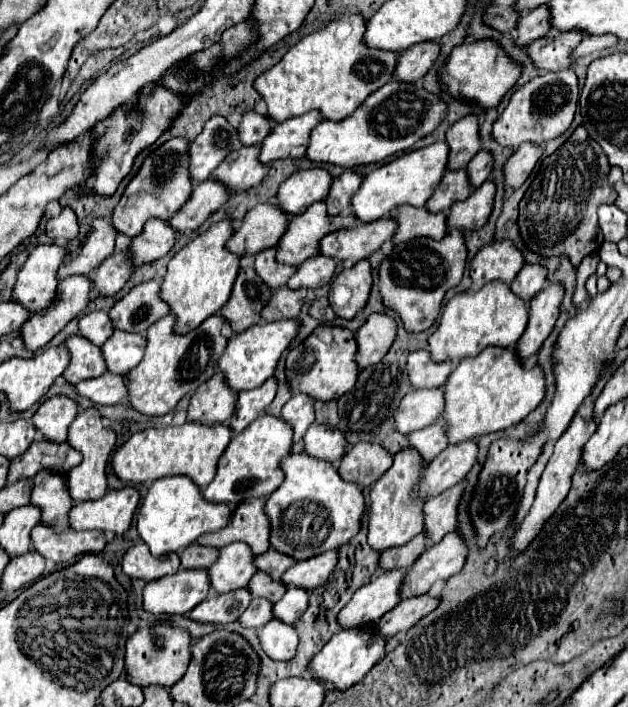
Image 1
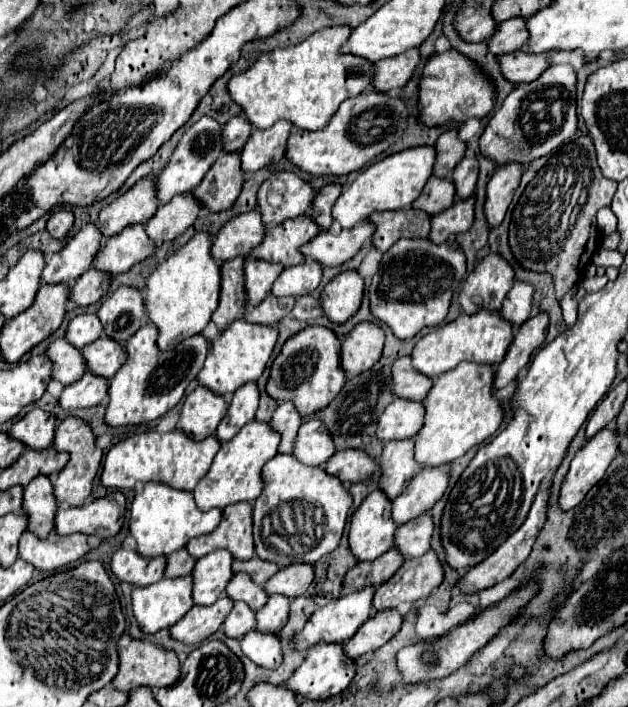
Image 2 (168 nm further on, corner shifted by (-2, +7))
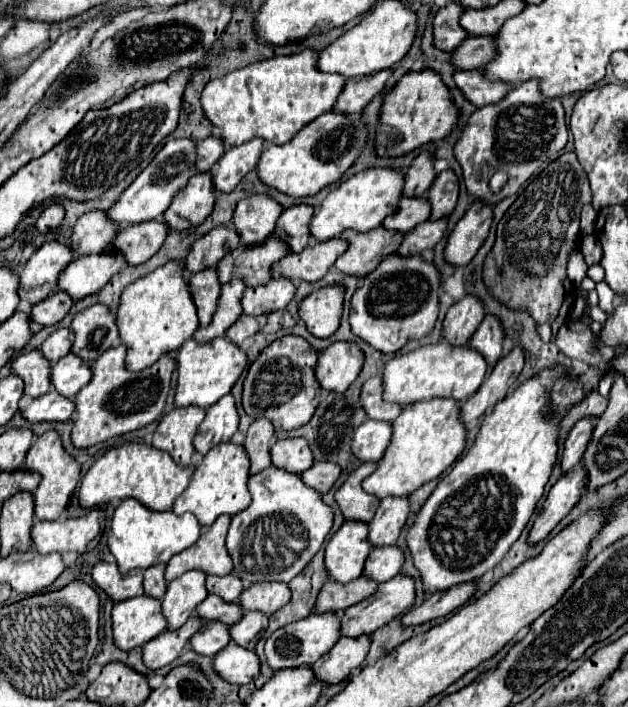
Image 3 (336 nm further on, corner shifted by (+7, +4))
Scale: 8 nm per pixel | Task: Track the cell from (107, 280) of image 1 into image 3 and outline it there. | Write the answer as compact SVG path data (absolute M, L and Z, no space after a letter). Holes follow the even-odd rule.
M56 291L52 297L46 297L44 301L32 305L32 311L30 311L30 319L32 323L38 323L42 327L48 327L48 325L56 325L66 313L68 309L72 307L72 299L62 293L62 291Z

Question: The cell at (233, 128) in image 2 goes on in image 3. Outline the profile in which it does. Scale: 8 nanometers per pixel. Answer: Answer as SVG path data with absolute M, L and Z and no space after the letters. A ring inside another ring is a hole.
M208 137L204 141L198 141L196 143L196 171L198 173L204 173L204 171L210 171L212 165L222 157L224 153L224 143L220 137Z

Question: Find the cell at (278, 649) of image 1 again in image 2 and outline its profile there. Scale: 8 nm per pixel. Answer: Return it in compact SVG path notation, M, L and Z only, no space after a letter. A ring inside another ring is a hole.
M251 630L241 640L243 654L263 668L277 668L283 660L283 648L277 634L259 634Z

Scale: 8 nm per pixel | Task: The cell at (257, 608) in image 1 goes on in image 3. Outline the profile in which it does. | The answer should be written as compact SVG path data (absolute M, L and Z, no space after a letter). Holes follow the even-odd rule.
M208 621L208 623L200 625L200 629L190 637L192 651L198 655L214 657L220 649L224 649L230 643L228 629L230 627L226 627L218 621Z

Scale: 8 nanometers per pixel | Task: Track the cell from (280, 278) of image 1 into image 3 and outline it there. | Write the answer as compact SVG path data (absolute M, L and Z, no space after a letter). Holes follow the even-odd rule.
M238 279L222 285L222 293L218 299L218 309L214 313L214 319L208 327L198 329L198 333L194 333L194 341L212 341L214 337L224 337L226 329L238 321L238 317L242 315L240 309L240 297L242 297L242 289L246 289L246 285Z

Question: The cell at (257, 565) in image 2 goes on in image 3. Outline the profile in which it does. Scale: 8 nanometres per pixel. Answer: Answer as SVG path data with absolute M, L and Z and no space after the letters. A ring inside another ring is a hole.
M230 573L226 577L214 577L214 575L210 575L206 579L206 589L212 595L220 595L224 601L236 601L240 597L240 593L244 591L242 581L234 573Z

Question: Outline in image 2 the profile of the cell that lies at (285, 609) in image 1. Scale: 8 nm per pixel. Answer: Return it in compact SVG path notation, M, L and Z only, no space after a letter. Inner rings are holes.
M273 594L269 602L257 612L257 630L261 632L279 632L287 624L287 614L291 608L291 598Z

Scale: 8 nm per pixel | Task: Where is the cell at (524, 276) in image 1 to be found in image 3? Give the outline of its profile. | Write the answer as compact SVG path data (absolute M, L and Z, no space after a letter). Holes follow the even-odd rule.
M488 315L488 317L484 317L484 321L476 329L476 333L472 335L468 347L478 351L486 359L486 365L488 365L488 371L490 371L496 365L496 361L500 359L502 343L504 343L502 325L496 317Z

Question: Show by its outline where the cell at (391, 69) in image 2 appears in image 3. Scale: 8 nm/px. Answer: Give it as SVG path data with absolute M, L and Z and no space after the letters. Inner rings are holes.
M384 69L382 73L374 73L370 77L356 77L356 79L346 81L332 109L336 113L346 113L346 115L360 113L370 103L370 99L382 91L390 73L392 73L390 69Z

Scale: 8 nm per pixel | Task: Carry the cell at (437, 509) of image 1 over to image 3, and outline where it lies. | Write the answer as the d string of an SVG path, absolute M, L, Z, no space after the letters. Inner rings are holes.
M394 545L392 547L380 547L380 549L372 551L370 557L366 559L362 575L372 579L372 581L384 583L400 573L402 563L404 563L404 555L398 547L394 547Z

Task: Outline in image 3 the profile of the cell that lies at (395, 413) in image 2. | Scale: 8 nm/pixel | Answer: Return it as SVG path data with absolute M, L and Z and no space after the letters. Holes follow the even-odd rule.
M366 419L352 437L354 457L360 459L362 463L366 461L378 463L384 455L388 441L390 441L390 423Z

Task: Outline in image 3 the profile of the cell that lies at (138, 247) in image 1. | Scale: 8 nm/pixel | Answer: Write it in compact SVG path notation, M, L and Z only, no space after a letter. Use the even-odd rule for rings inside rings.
M98 253L72 259L58 277L58 291L70 295L72 301L80 301L100 291L124 265L126 261L120 253Z

